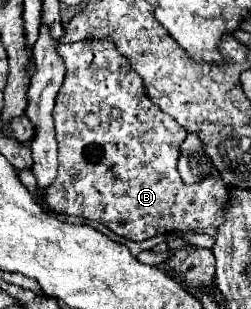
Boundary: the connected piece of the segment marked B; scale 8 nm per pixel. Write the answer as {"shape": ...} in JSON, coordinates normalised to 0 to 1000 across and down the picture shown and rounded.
{"shape":[[[406,123],[406,129],[327,129],[327,136],[295,136],[295,142],[239,142],[231,149],[231,175],[247,181],[255,207],[263,207],[263,252],[255,252],[255,272],[239,285],[239,304],[231,324],[223,324],[223,343],[215,343],[215,395],[223,395],[223,460],[231,460],[231,576],[223,589],[175,615],[175,647],[199,660],[199,673],[231,693],[279,693],[279,699],[335,699],[343,712],[390,712],[406,718],[414,731],[430,731],[462,764],[478,770],[510,770],[526,783],[574,783],[606,764],[629,764],[629,757],[677,757],[677,751],[709,751],[709,744],[813,744],[813,738],[837,738],[837,731],[876,731],[892,718],[892,680],[900,680],[900,660],[916,654],[916,628],[908,615],[892,615],[892,589],[876,589],[876,563],[861,544],[837,550],[837,570],[861,583],[861,595],[821,595],[797,589],[797,595],[733,595],[717,563],[709,563],[709,511],[717,511],[717,472],[725,460],[741,453],[741,421],[701,395],[685,388],[669,369],[653,369],[598,317],[590,304],[574,298],[574,265],[566,252],[526,227],[518,201],[502,188],[478,181],[478,168],[462,162],[454,136],[438,123]]]}

